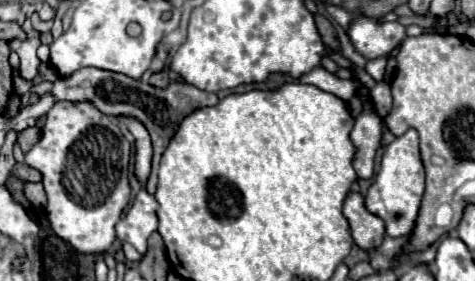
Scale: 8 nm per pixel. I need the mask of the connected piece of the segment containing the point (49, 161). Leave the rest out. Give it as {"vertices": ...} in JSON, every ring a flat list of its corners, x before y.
{"vertices":[[55,102,47,112,41,140,25,154,25,162,43,176,51,228,77,252,107,252,115,242,115,224,131,196,129,158,131,144,125,140,119,120,95,110,91,102]]}

